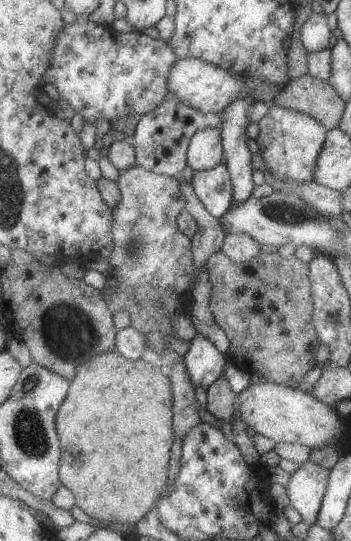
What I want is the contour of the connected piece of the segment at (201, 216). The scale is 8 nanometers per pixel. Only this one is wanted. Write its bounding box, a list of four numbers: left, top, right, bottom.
[173,173,225,280]

